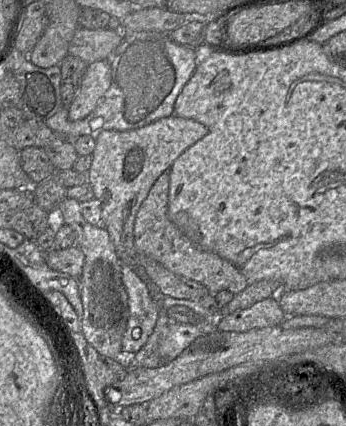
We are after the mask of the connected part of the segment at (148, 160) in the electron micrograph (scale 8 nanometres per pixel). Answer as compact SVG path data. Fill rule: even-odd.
M171 115L137 129L126 131L104 130L95 139L95 148L91 154L92 163L87 173L94 198L101 203L102 226L107 230L110 241L121 262L131 267L137 276L146 284L154 302L156 298L156 285L148 279L144 267L139 264L139 253L134 244L133 232L135 217L140 205L147 197L157 178L164 171L170 169L180 154L203 138L207 133L208 128L202 123L193 119Z

